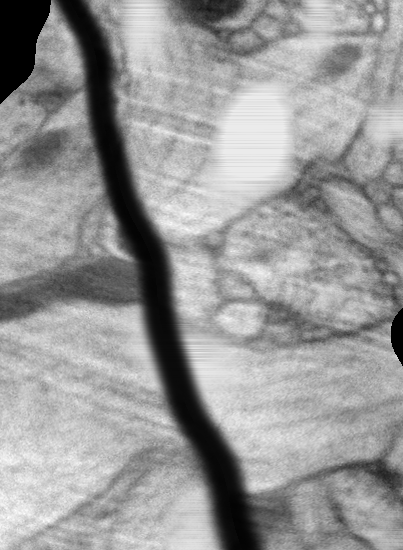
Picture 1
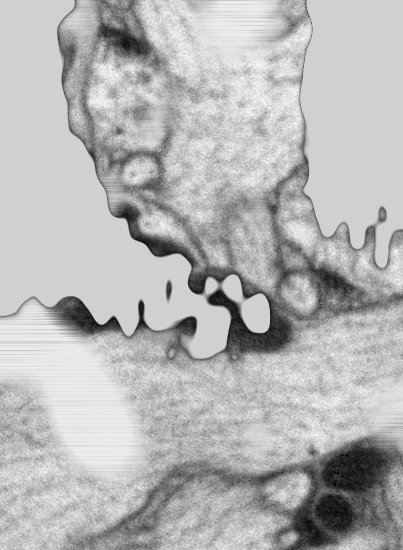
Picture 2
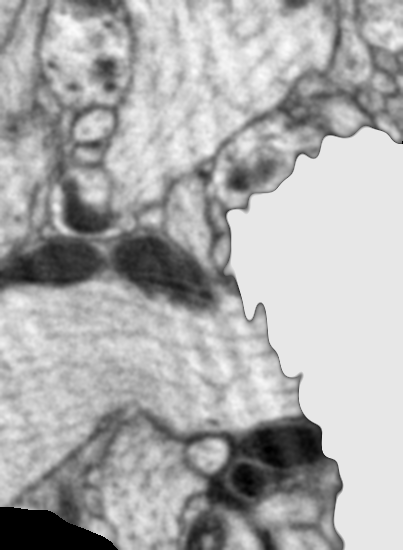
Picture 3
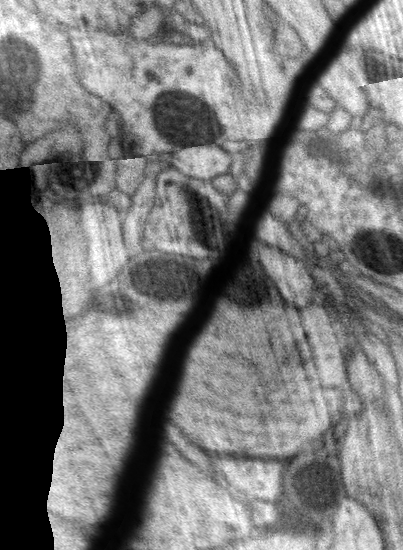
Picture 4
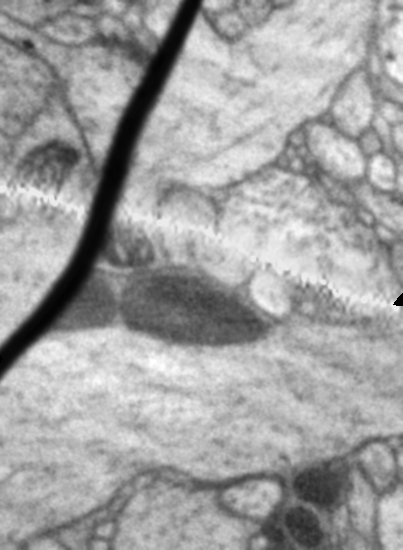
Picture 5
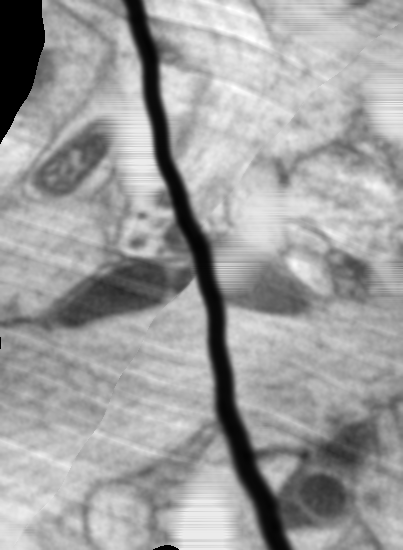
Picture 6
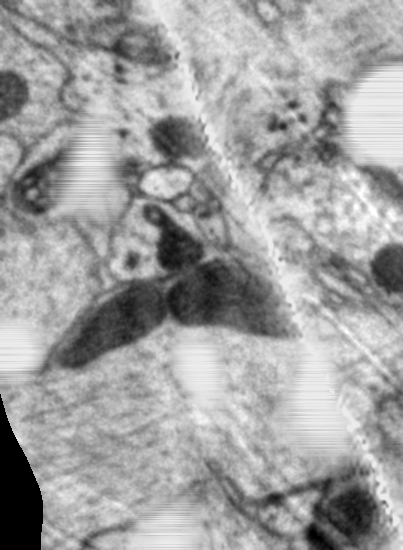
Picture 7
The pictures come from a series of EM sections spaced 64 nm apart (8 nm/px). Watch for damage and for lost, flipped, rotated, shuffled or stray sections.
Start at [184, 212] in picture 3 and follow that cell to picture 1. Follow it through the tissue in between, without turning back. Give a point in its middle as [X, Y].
[182, 276]

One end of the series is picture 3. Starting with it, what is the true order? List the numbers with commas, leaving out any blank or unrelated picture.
3, 1, 2, 5, 6, 7, 4

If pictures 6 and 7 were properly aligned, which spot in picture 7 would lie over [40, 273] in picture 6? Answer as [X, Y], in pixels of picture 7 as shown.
[32, 313]

